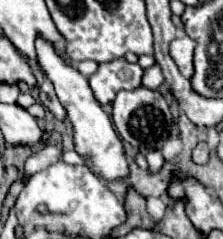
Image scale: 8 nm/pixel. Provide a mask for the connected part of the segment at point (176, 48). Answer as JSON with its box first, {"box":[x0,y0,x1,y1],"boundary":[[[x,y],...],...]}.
{"box":[170,36,196,78],"boundary":[[[180,36],[170,44],[170,56],[174,58],[182,76],[186,78],[190,78],[194,72],[194,64],[192,64],[194,48],[196,48],[196,42],[190,36]]]}

